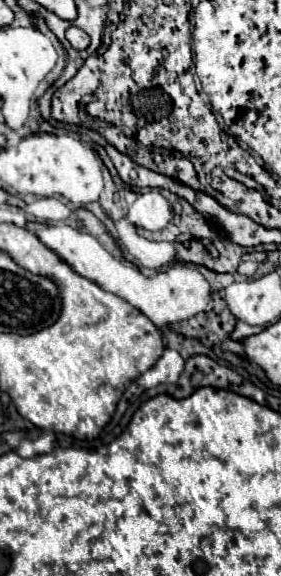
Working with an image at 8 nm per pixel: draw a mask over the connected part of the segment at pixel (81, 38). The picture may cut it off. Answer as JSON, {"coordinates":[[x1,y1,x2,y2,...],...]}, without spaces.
{"coordinates":[[70,27,66,31,66,39,72,43,74,49,78,51,84,51,88,45,90,45,90,39,88,39,88,33,86,31,80,31,78,27]]}

